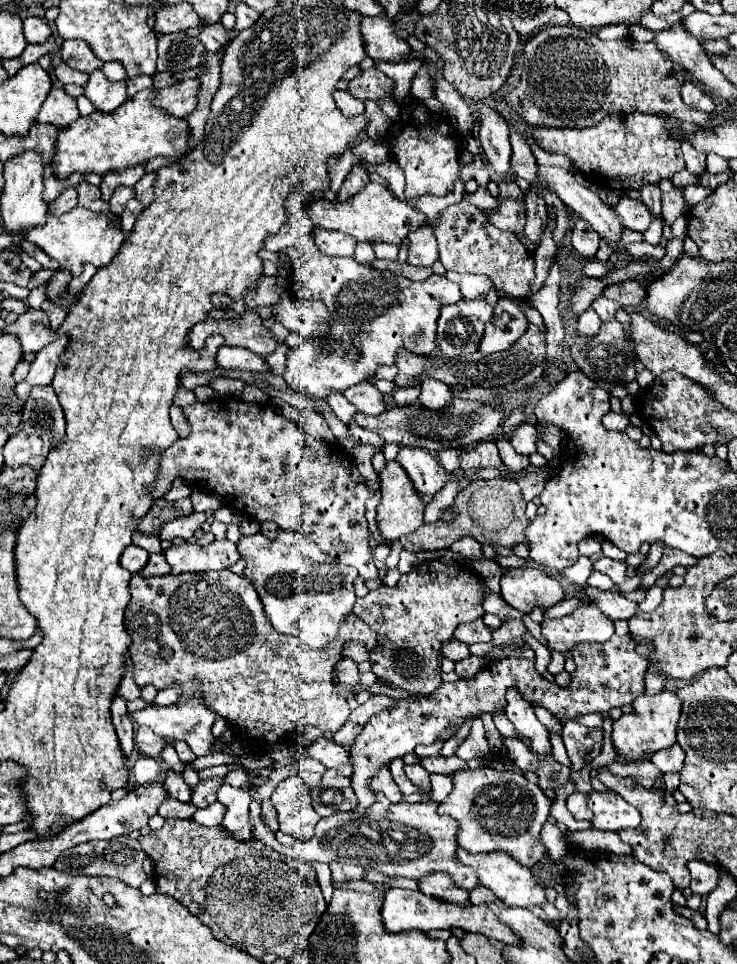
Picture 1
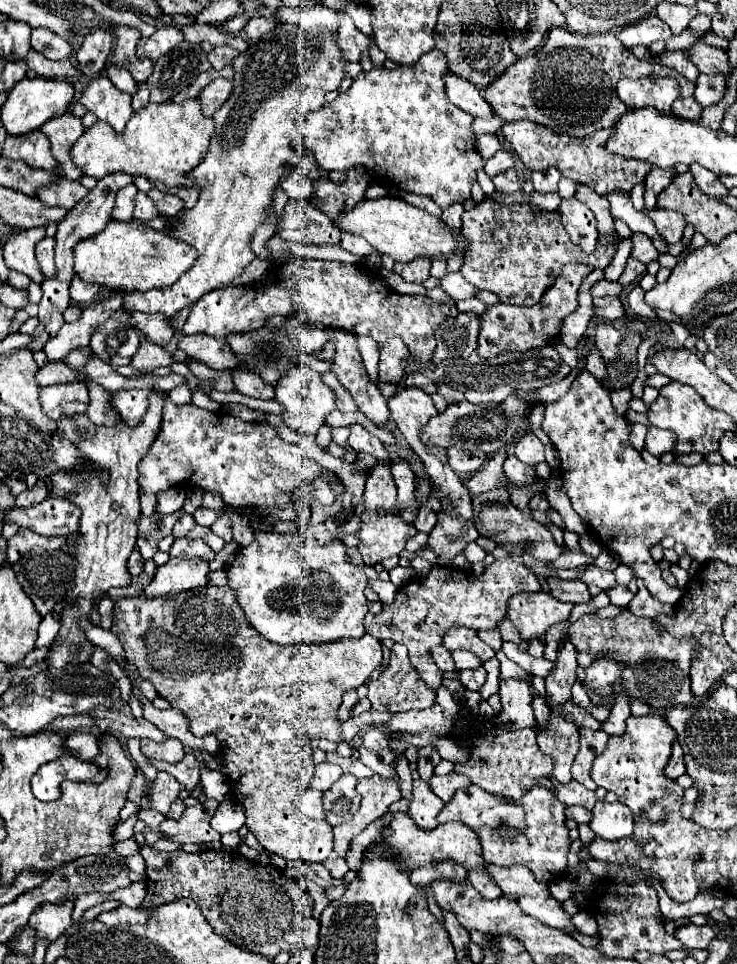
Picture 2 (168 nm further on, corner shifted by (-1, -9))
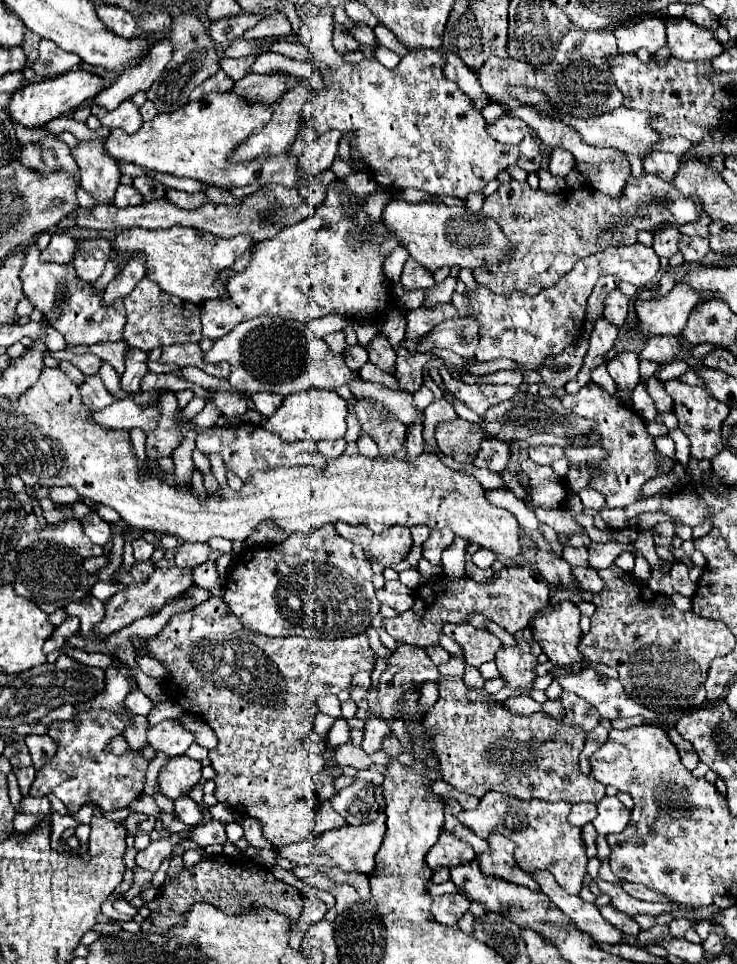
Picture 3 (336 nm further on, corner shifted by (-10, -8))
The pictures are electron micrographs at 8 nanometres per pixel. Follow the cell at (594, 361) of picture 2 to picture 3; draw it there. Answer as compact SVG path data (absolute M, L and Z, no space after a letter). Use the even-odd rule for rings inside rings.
M597 366L597 368L593 370L593 374L591 374L591 380L593 380L595 384L601 384L601 388L605 388L605 390L611 392L611 394L617 392L617 384L613 382L613 378L609 376L609 372L607 372L605 366Z

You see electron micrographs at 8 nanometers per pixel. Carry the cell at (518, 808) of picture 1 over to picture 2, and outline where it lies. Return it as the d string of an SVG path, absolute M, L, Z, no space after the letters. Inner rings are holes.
M476 785L456 791L450 803L438 815L438 821L464 821L470 825L482 841L482 855L488 863L496 865L526 865L536 881L554 883L564 875L568 867L570 835L566 827L564 805L542 785L524 793L516 801L488 793Z

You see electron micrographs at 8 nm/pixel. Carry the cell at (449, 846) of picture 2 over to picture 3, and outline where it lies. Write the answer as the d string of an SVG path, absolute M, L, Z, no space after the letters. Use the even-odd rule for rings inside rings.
M491 832L487 836L487 844L489 844L489 850L477 854L483 876L503 878L507 882L527 886L529 890L539 890L537 882L515 864L515 860L513 860L515 844L507 836Z

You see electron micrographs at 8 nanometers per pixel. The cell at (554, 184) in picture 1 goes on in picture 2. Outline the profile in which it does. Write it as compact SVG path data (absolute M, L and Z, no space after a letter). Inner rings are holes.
M634 233L634 249L632 249L632 257L642 261L642 263L650 263L658 259L658 251L652 245L652 239L642 235L642 233Z

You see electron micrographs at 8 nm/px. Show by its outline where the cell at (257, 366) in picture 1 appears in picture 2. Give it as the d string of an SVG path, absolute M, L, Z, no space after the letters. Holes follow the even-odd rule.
M238 371L234 373L234 385L242 395L254 397L254 399L274 399L274 387L266 385L256 373L252 371Z

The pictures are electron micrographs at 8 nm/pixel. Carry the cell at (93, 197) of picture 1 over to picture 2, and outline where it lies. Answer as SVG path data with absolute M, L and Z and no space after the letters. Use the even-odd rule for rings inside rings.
M58 177L58 183L50 183L44 187L36 189L36 195L40 197L40 201L44 201L50 207L66 207L72 209L84 195L88 193L88 189L84 185L80 185L80 181L70 181L66 177Z

